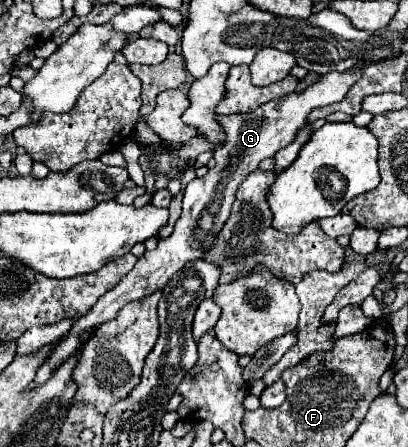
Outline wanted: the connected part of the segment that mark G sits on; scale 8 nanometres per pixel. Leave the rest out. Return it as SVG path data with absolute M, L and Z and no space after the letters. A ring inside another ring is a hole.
M357 64L357 68L351 68L349 72L329 72L325 76L319 78L317 84L309 86L305 92L301 94L293 94L293 96L285 96L281 100L273 100L269 104L263 104L261 108L253 110L251 114L241 114L241 116L219 116L219 124L225 132L225 144L221 148L217 148L213 152L213 158L217 162L217 166L213 170L209 170L209 174L205 178L195 178L189 182L189 186L185 188L185 198L183 198L183 212L179 216L179 220L175 222L173 234L165 240L159 240L157 248L151 252L145 252L135 268L107 294L103 294L97 304L89 310L89 314L85 314L81 320L77 320L69 332L67 338L63 338L57 348L53 350L53 354L47 358L47 362L39 368L35 382L31 384L31 388L35 388L37 384L49 380L51 372L65 362L65 358L75 352L75 348L81 344L81 332L85 330L95 330L97 326L101 326L105 320L113 320L113 316L117 316L117 312L123 308L123 304L133 302L133 300L141 300L149 294L153 294L155 290L161 290L175 272L179 272L187 262L195 262L201 260L205 256L205 252L215 244L225 220L231 214L231 204L235 202L235 190L241 184L241 180L247 178L247 174L251 174L261 160L275 156L283 146L291 144L297 130L307 122L307 116L313 108L319 106L327 106L333 102L339 102L345 98L347 90L357 82L357 78L361 78L361 68L363 64Z

